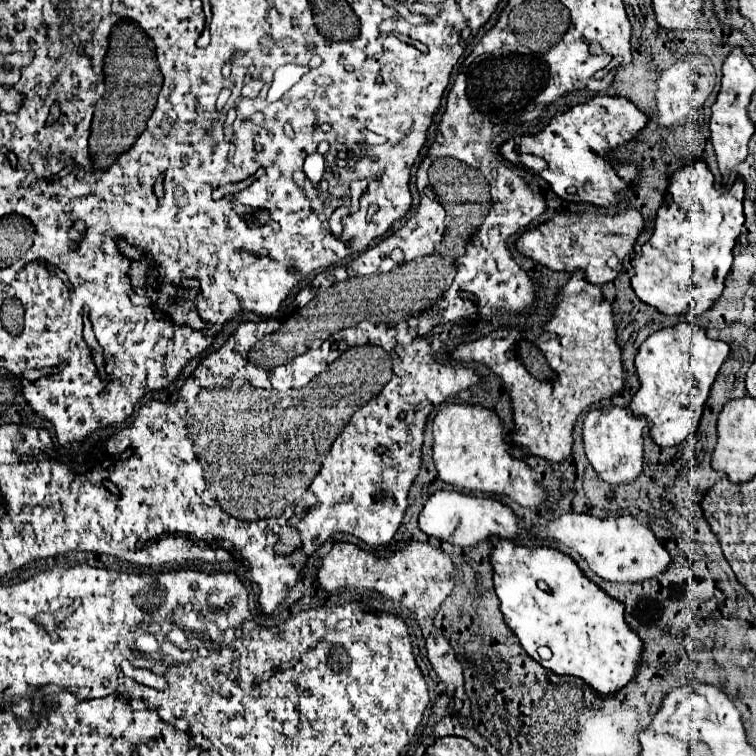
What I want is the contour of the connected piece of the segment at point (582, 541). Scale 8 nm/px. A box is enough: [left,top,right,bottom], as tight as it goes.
[531,512,671,582]

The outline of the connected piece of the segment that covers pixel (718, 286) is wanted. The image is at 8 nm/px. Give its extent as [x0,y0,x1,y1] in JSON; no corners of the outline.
[631,158,745,316]

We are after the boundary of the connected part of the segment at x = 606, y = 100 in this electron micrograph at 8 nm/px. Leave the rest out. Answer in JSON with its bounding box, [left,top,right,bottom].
[499,94,647,206]

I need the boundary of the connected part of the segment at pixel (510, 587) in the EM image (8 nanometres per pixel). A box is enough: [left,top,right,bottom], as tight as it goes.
[491,538,643,694]

